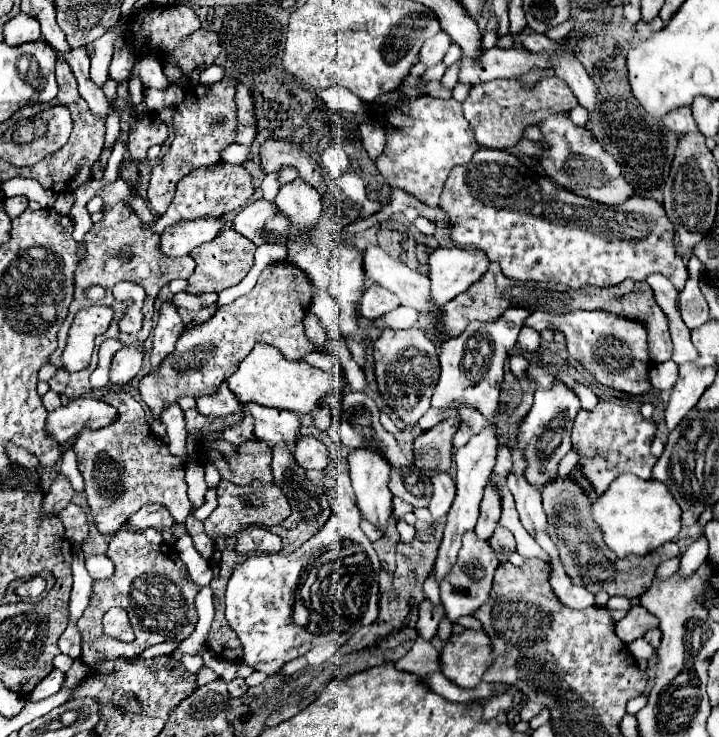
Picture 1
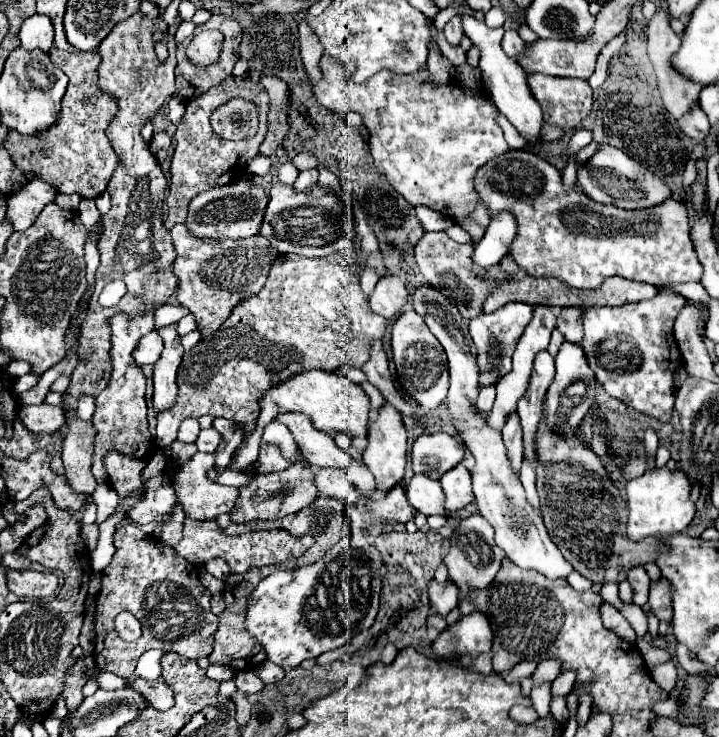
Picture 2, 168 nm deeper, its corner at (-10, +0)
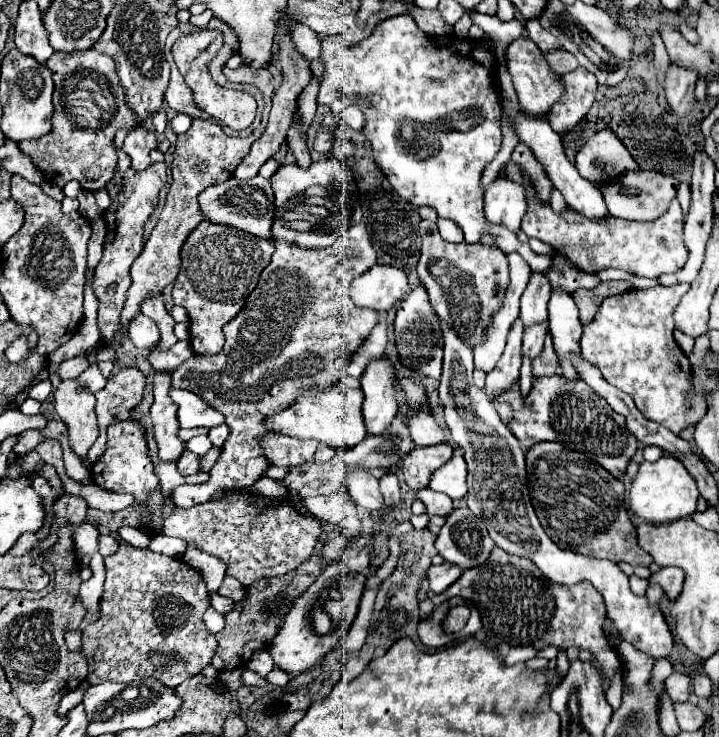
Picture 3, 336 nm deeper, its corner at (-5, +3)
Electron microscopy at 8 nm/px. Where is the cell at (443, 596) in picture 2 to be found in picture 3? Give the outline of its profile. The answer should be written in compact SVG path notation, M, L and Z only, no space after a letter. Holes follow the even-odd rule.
M441 563L441 565L431 565L427 571L427 581L433 593L443 593L449 585L453 585L459 575L463 573L461 567L453 563Z

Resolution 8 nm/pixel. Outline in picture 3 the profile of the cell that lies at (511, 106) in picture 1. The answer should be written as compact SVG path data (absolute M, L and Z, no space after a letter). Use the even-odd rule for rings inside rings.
M577 67L575 71L563 75L565 83L565 95L551 107L547 121L553 127L553 131L563 133L571 127L575 127L581 117L585 117L595 101L597 93L597 77L583 67Z

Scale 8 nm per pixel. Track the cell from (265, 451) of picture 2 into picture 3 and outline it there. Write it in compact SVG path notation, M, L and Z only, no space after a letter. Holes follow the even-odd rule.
M269 433L261 439L261 447L273 465L301 465L313 459L319 443L313 439L297 439L281 433Z

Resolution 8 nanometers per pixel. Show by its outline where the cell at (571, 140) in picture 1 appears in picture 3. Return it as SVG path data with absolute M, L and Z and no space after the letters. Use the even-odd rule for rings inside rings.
M635 171L635 173L625 173L619 183L601 187L601 193L613 217L631 219L631 221L653 221L669 209L671 199L677 195L677 185L679 181L671 175L663 175L655 171Z

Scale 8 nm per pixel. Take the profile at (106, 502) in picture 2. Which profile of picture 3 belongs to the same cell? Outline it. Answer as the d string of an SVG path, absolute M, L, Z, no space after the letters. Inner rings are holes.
M119 543L119 551L111 557L105 557L107 581L101 597L101 619L81 631L81 649L89 663L87 681L91 685L103 681L121 681L135 683L143 677L157 677L167 687L177 687L185 679L199 675L213 659L217 649L217 639L205 629L203 613L209 609L207 587L199 573L183 565L181 559L173 559L161 553L153 553L151 549L137 549L127 543ZM149 653L173 655L173 659L155 671L149 663Z

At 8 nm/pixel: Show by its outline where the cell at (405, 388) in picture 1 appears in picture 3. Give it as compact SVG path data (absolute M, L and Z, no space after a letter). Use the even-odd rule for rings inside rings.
M417 285L407 295L407 299L401 301L401 307L399 307L397 319L395 319L395 341L397 341L401 361L407 367L411 367L427 377L433 377L433 379L441 377L441 361L443 361L441 327L439 327L439 317L433 311L433 307L429 303L429 295L423 285Z

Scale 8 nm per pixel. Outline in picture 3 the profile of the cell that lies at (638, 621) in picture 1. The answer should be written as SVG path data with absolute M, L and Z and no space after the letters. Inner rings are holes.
M665 567L665 569L659 569L657 573L653 573L649 581L651 583L659 583L663 587L665 595L673 601L681 593L683 579L685 579L685 573L681 569L677 569L677 567Z

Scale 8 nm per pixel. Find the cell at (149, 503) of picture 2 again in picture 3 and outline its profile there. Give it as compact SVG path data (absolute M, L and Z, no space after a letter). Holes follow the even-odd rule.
M137 419L119 421L119 423L113 423L107 429L107 449L93 463L91 479L93 479L93 483L97 483L99 487L103 487L107 491L135 495L137 505L143 505L149 491L153 491L159 485L159 479L157 479L157 475L153 471L153 463L149 459L145 427Z

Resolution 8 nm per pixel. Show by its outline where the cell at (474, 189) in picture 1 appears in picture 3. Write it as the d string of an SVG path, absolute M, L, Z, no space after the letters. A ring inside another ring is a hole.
M509 165L505 169L507 177L521 183L527 191L527 215L523 217L521 231L527 237L537 237L543 243L549 243L555 251L565 255L573 267L597 273L607 267L617 267L623 271L633 271L637 277L659 277L663 273L677 273L687 263L687 247L681 239L683 231L683 211L679 201L673 199L669 211L649 223L637 223L637 221L625 221L617 217L609 217L605 221L591 221L583 215L567 209L563 215L557 215L547 203L541 203L535 199L535 191L529 183L521 179L521 173L517 165Z

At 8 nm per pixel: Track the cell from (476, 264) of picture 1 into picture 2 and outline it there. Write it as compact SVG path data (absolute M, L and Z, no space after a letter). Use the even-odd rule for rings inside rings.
M502 212L496 220L490 222L486 234L474 246L472 254L474 264L484 268L498 264L504 258L504 254L508 254L508 246L514 240L514 234L516 234L516 222L512 214Z

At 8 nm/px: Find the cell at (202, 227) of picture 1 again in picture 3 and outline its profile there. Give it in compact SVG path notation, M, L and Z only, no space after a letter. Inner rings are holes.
M255 175L253 179L227 179L225 183L217 183L209 189L205 189L199 195L199 207L205 213L205 219L213 223L223 223L231 225L235 229L241 229L245 233L257 235L261 239L271 239L271 223L275 215L273 207L273 189L269 179Z

